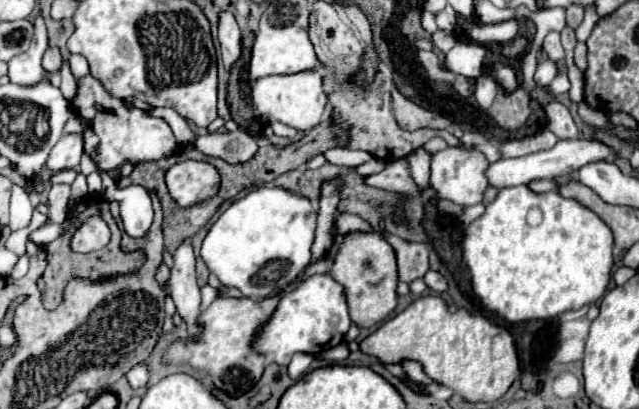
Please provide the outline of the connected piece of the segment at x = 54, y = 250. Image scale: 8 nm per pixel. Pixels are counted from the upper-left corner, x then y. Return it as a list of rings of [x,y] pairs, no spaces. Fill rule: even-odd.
[[[111,225],[111,229],[113,229],[111,241],[103,249],[93,251],[93,253],[75,253],[67,245],[71,233],[65,233],[61,239],[45,247],[49,253],[49,265],[47,265],[47,271],[43,273],[43,281],[45,281],[43,305],[47,309],[55,309],[61,303],[61,289],[65,287],[65,281],[69,281],[69,277],[105,277],[105,273],[125,273],[125,269],[133,269],[133,265],[137,265],[137,257],[125,257],[125,253],[121,253],[119,249],[121,231],[117,229],[117,225]]]

